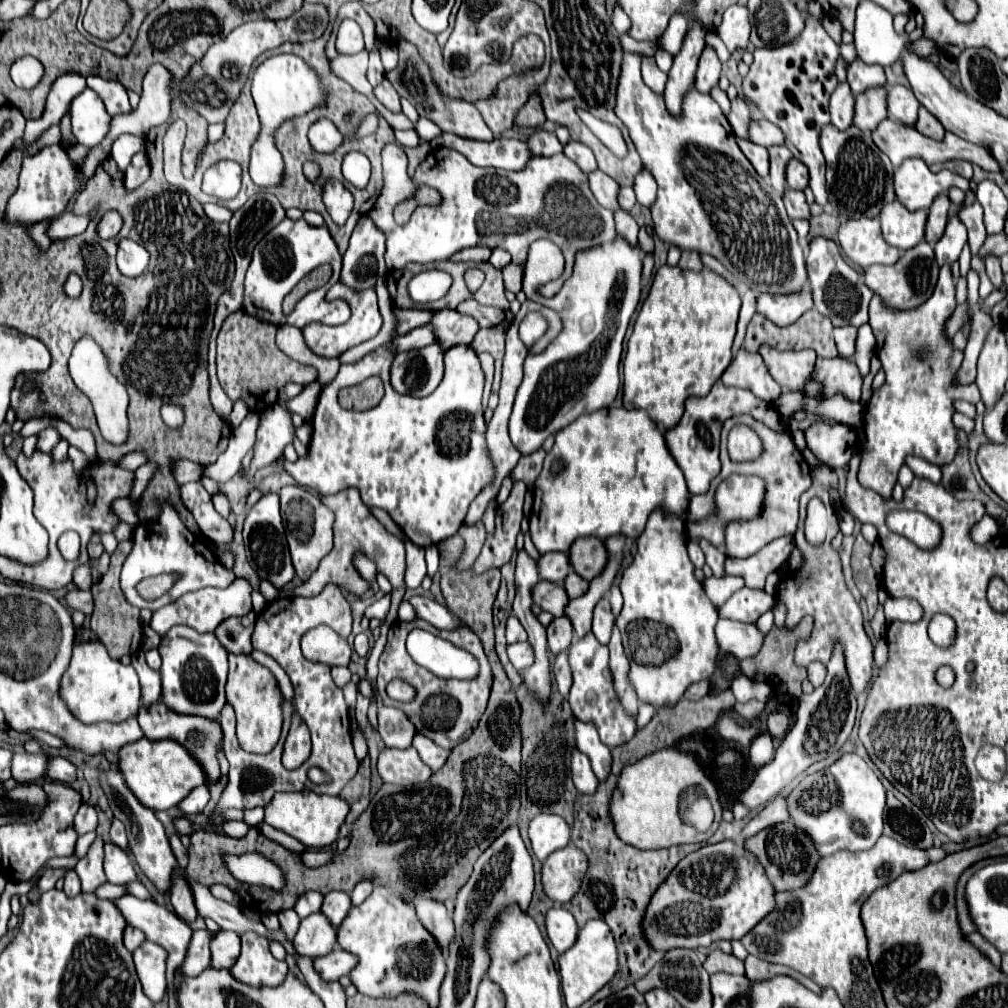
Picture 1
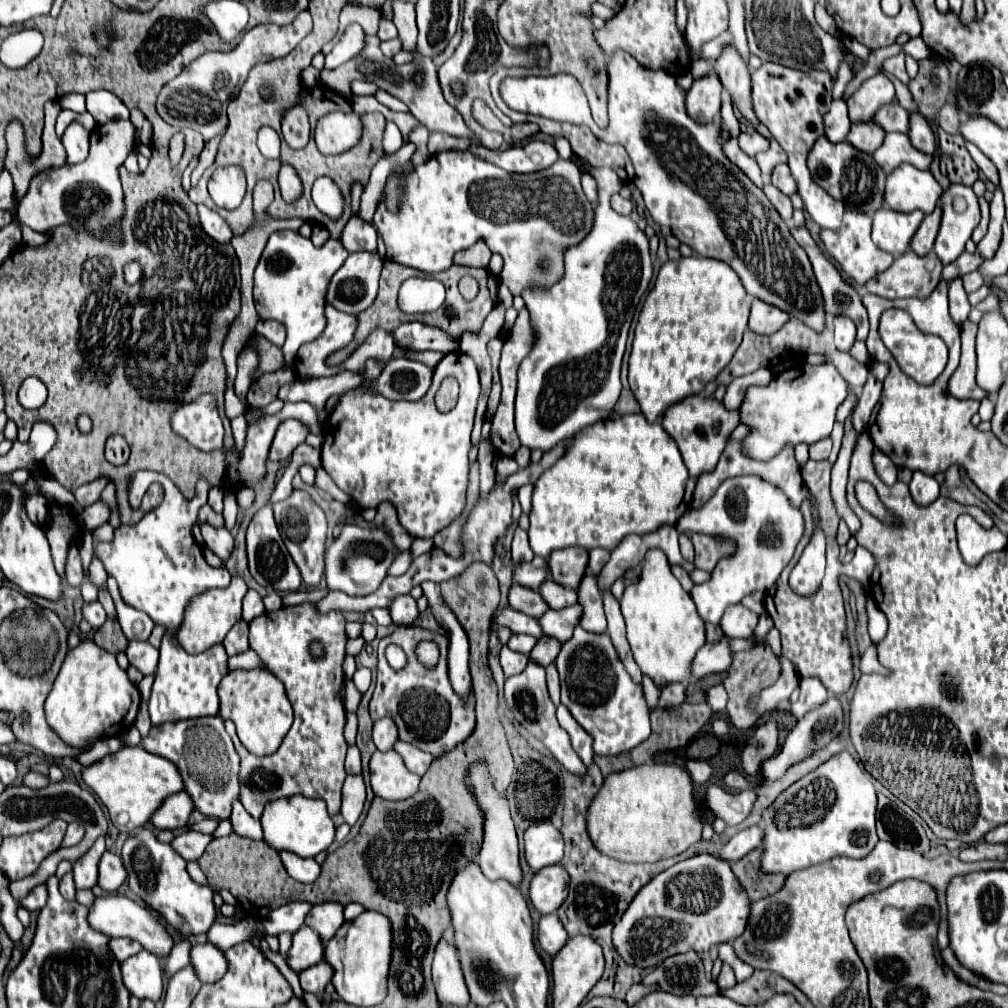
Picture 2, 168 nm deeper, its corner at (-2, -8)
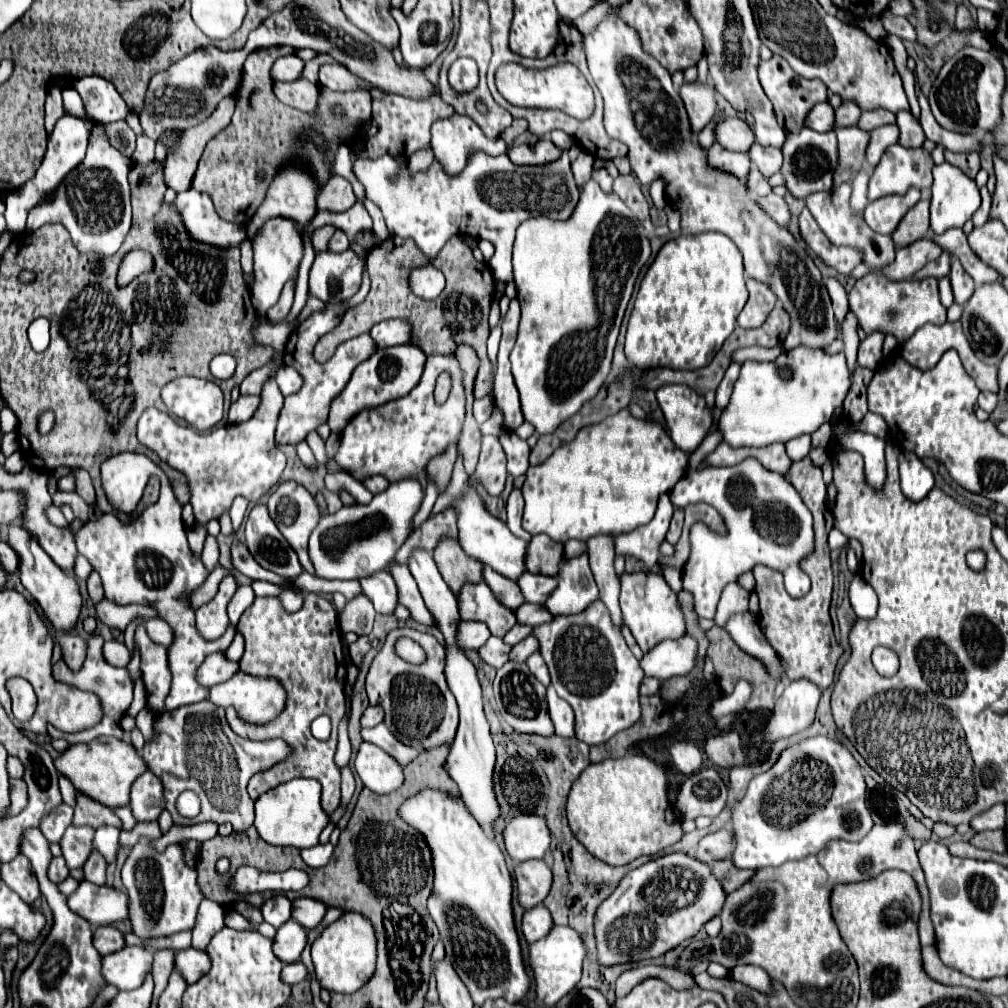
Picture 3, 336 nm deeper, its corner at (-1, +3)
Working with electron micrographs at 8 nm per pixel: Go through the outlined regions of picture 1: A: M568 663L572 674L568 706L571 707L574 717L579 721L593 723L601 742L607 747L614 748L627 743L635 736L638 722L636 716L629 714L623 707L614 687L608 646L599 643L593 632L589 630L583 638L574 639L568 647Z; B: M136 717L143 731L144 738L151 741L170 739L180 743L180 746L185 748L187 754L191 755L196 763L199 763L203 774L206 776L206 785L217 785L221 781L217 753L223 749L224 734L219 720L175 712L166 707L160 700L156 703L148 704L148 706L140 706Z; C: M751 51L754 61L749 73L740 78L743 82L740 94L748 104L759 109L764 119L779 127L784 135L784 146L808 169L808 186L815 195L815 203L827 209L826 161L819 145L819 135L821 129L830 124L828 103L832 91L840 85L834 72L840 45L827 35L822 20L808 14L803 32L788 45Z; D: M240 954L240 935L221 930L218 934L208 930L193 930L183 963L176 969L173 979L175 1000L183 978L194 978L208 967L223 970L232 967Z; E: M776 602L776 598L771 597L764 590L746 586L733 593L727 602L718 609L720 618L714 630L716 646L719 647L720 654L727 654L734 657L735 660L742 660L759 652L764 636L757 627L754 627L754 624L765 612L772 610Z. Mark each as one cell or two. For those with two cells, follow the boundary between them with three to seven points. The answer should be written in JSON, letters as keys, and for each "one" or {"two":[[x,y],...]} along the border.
{"A":"one","B":"one","C":"one","D":{"two":[[214,934],[209,941],[210,965]]},"E":{"two":[[720,618],[737,621],[753,624]]}}

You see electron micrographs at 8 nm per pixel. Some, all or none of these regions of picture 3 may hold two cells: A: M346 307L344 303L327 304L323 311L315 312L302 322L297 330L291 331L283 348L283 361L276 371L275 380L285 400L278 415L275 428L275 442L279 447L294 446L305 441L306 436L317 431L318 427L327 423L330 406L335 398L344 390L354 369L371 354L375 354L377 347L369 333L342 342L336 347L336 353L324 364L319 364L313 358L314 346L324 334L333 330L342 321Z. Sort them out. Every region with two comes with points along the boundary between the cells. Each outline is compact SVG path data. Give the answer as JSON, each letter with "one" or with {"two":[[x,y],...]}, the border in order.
{"A":{"two":[[281,364],[290,365],[301,377],[302,381],[300,387],[294,393],[284,396]]}}

